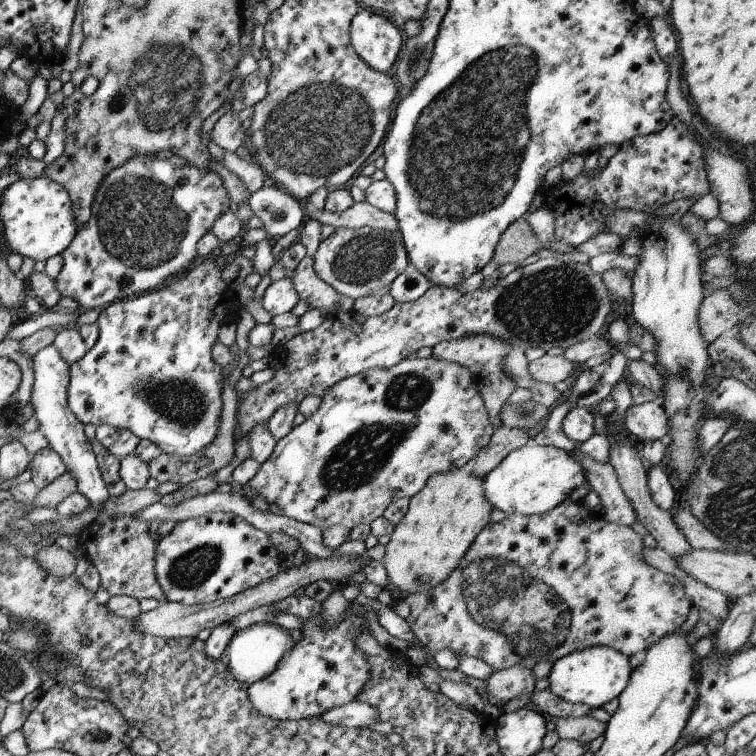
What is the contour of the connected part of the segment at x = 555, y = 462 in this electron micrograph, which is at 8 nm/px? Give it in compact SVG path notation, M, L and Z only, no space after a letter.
M530 438L523 446L509 452L503 460L483 476L484 497L493 509L503 511L506 515L519 513L523 516L540 515L555 508L562 500L569 497L573 489L586 482L586 474L579 462L574 461L571 452L553 447L552 445L540 446Z

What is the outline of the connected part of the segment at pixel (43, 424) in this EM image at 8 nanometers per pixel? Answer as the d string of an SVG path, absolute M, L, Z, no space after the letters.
M53 345L38 350L32 356L33 382L30 403L33 415L38 420L38 431L47 439L48 447L54 450L63 461L66 471L76 484L76 492L82 494L88 506L100 509L110 497L103 479L100 478L97 461L90 442L82 430L82 424L72 415L66 403L68 368L70 366L53 348Z

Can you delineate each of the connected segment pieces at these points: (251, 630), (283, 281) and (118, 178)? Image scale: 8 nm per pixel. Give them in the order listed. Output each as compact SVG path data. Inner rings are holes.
M273 622L255 623L244 629L239 629L224 648L223 659L230 670L230 675L240 683L250 685L256 680L267 676L279 662L282 656L292 648L294 641L287 633Z
M280 278L271 281L264 289L261 298L263 313L268 313L271 317L289 313L298 304L299 298L290 278Z
M161 153L157 155L132 156L131 158L128 158L125 163L111 169L104 176L104 179L101 179L101 182L97 185L90 206L90 217L88 218L88 221L80 229L76 230L73 240L60 254L62 258L62 266L53 280L55 288L61 297L69 296L69 298L75 300L78 304L77 309L80 311L89 309L98 311L110 302L136 297L149 290L156 289L161 286L161 284L165 284L167 281L182 275L185 270L189 270L189 267L197 261L196 242L206 232L210 231L214 220L217 220L217 217L221 213L227 211L228 206L228 196L221 183L221 178L215 171L211 171L208 167L197 168L177 155L168 155L165 157L165 155Z

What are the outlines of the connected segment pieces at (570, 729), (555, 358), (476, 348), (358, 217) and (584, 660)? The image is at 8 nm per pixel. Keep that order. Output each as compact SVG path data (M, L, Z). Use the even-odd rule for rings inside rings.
M589 714L580 717L561 717L557 719L554 731L559 739L587 744L604 731L605 725L606 723L593 719Z
M547 355L527 363L529 374L538 381L555 384L565 378L569 378L573 372L575 364L566 360L563 355Z
M465 335L460 339L451 339L438 342L432 349L430 356L438 361L455 363L466 368L475 378L476 387L483 399L489 415L489 423L493 431L501 426L498 416L500 408L505 404L507 397L517 388L514 380L503 372L505 355L511 350L511 346L504 340L491 335Z
M365 200L354 202L343 212L332 213L323 208L315 213L306 213L306 217L313 217L323 226L331 226L333 230L338 228L358 229L359 227L383 229L389 232L397 230L397 223L392 214L384 213Z
M597 645L573 651L551 666L547 676L549 690L559 698L573 704L584 704L589 708L602 707L603 704L618 698L627 686L632 668L629 667L628 656L605 645Z

